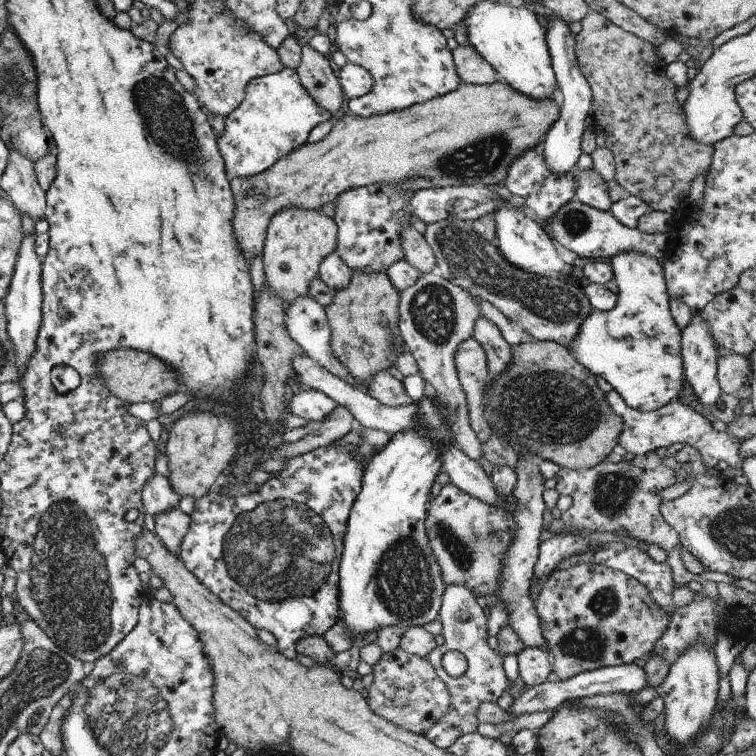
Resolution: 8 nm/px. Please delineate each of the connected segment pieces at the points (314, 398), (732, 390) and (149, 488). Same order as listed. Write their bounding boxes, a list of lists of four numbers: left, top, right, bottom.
[[287,389,336,422],[717,353,751,395],[142,472,180,518]]

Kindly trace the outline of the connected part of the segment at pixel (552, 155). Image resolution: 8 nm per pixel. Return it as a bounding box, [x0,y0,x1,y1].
[543,11,591,174]

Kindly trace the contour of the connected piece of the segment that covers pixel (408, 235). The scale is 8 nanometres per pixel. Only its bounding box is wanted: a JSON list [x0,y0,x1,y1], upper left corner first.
[400,225,437,274]

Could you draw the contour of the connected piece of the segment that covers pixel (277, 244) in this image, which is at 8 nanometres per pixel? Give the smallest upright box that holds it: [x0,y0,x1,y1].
[261,208,337,308]

